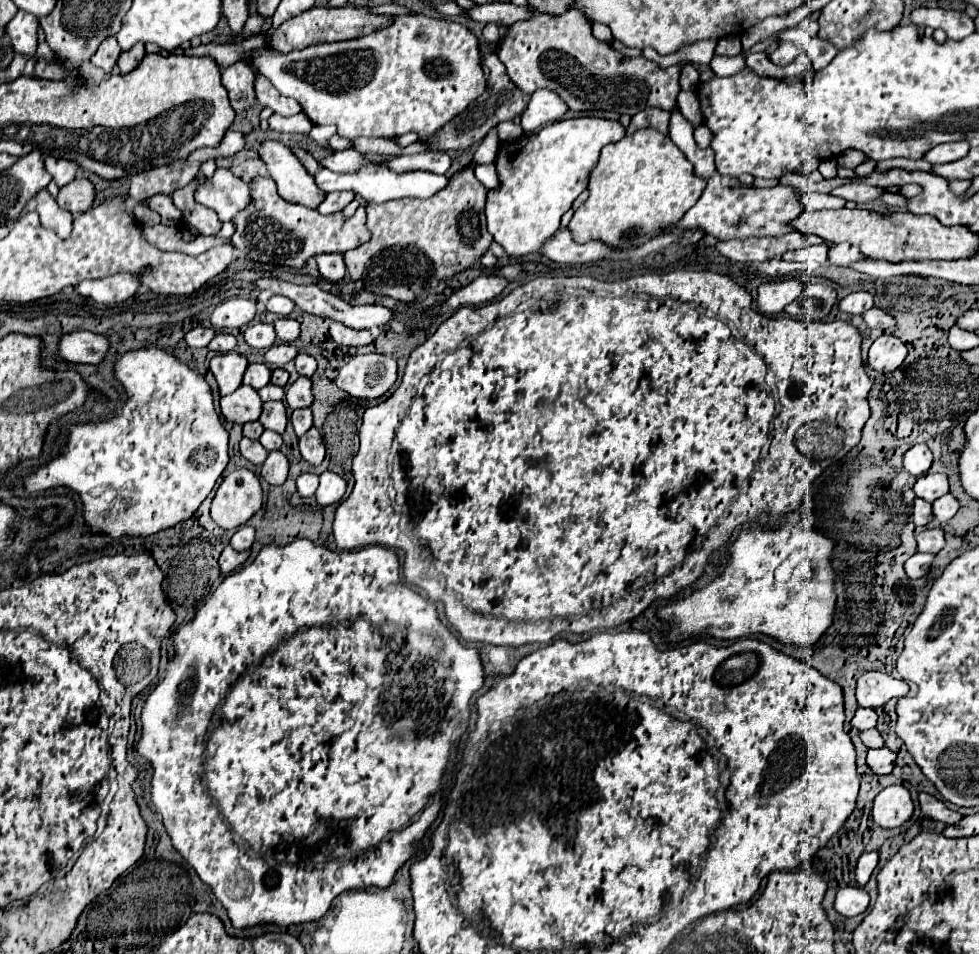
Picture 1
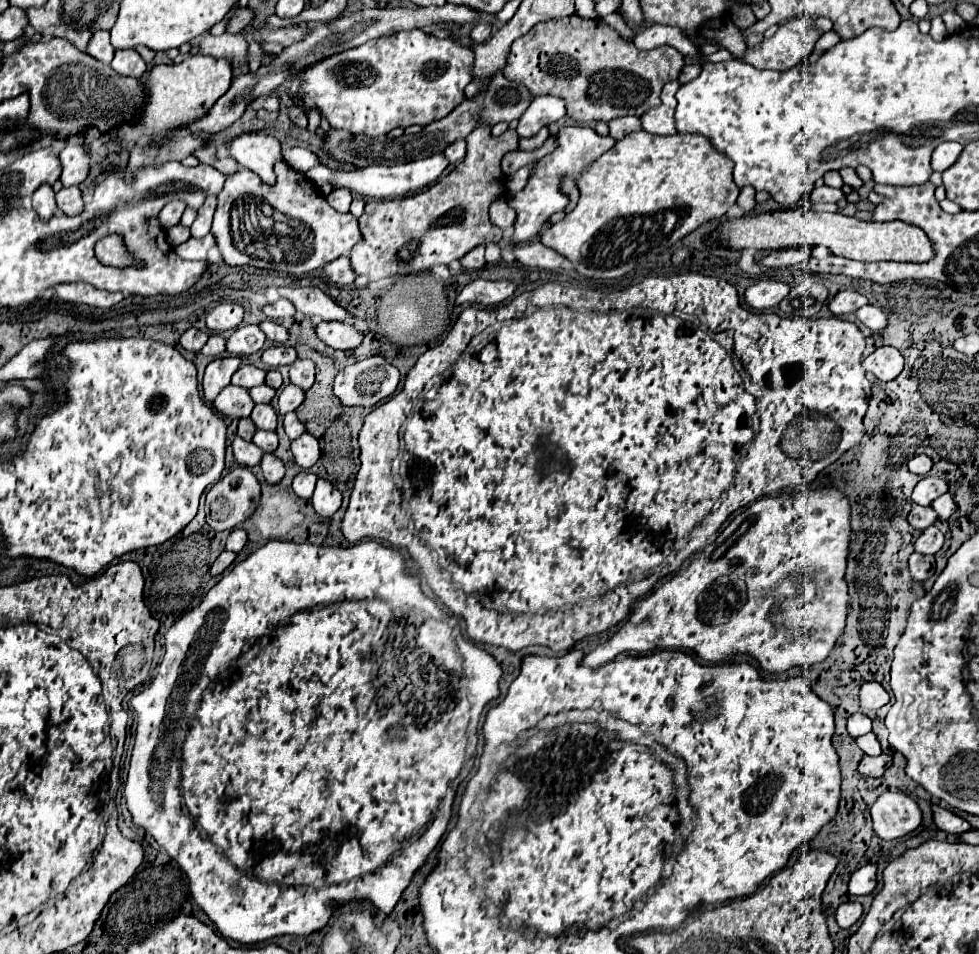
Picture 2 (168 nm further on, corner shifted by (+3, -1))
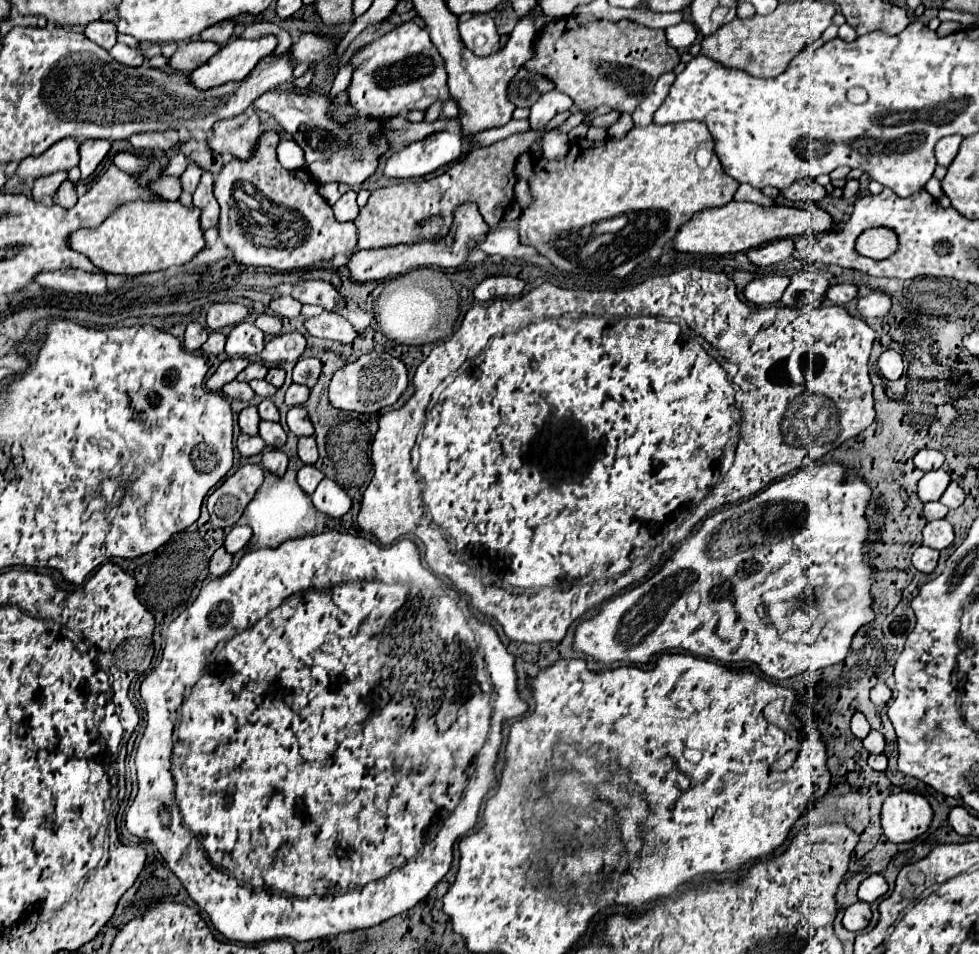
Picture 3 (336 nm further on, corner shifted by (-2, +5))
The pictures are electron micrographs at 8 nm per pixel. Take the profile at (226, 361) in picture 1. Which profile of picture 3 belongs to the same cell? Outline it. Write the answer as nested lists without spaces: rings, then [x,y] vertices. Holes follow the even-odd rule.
[[[234,357],[234,359],[222,361],[222,363],[218,365],[218,369],[210,375],[206,387],[208,387],[210,391],[220,391],[226,383],[234,381],[236,375],[238,375],[242,369],[248,367],[248,363],[250,363],[250,361],[248,361],[246,357]]]

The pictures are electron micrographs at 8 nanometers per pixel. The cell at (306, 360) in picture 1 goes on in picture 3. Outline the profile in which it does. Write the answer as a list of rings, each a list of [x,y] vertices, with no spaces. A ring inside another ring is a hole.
[[[298,359],[294,365],[294,375],[292,379],[296,383],[302,383],[306,387],[314,387],[318,377],[322,373],[322,363],[320,359]]]

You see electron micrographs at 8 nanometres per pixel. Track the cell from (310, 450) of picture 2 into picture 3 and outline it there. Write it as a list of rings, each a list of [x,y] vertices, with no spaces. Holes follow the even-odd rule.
[[[314,435],[310,437],[300,437],[298,439],[298,457],[306,463],[312,465],[318,461],[318,449],[316,449],[316,439]]]

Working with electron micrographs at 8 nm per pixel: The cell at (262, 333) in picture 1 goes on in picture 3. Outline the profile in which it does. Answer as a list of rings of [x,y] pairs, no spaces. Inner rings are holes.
[[[238,323],[228,339],[226,339],[226,353],[228,357],[248,357],[258,355],[264,349],[264,333],[254,323]]]

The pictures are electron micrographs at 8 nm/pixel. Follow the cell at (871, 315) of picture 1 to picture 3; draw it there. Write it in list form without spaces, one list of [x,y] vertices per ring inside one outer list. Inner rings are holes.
[[[870,293],[866,297],[858,299],[858,313],[868,317],[886,317],[890,311],[890,297],[884,293]]]

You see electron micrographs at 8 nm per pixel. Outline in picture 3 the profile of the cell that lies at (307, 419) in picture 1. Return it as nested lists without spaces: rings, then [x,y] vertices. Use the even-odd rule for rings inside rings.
[[[296,405],[288,411],[286,415],[286,421],[288,421],[288,429],[296,435],[296,437],[302,437],[302,435],[312,435],[314,429],[312,429],[312,423],[308,419],[308,413],[304,407]]]

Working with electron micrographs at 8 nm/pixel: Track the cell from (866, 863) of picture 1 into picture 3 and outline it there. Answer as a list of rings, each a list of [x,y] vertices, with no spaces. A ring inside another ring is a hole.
[[[872,873],[870,877],[866,877],[860,887],[858,887],[858,899],[860,901],[866,901],[866,903],[872,903],[876,901],[880,895],[884,895],[888,891],[888,885],[886,885],[886,879],[882,873]]]

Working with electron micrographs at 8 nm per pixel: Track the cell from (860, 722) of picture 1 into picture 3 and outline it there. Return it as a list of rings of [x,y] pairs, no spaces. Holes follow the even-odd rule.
[[[856,711],[856,713],[852,715],[852,733],[854,733],[858,739],[864,739],[864,737],[870,733],[870,725],[868,725],[864,713],[860,713],[860,711]]]

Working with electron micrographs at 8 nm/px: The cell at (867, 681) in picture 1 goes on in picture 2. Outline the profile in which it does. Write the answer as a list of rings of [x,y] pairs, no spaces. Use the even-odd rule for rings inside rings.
[[[863,683],[861,687],[861,709],[871,711],[889,703],[889,693],[879,683]]]

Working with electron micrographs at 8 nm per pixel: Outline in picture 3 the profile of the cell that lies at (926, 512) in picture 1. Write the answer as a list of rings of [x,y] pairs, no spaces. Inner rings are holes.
[[[932,501],[932,503],[924,503],[924,509],[922,509],[922,515],[926,521],[934,521],[934,519],[944,519],[948,513],[948,507],[944,507],[942,503],[938,501]]]

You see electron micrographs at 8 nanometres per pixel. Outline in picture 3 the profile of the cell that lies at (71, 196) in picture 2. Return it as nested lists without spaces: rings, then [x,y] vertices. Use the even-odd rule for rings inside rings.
[[[66,179],[66,181],[60,185],[58,193],[56,193],[56,203],[58,203],[60,207],[74,207],[74,205],[76,205],[76,199],[78,199],[76,187],[74,187],[72,181]]]

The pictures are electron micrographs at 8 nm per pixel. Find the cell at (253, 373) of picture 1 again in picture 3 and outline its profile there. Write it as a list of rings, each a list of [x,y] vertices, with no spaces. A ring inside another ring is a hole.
[[[250,363],[236,379],[238,381],[252,381],[252,379],[264,379],[268,373],[268,367],[264,363]]]

